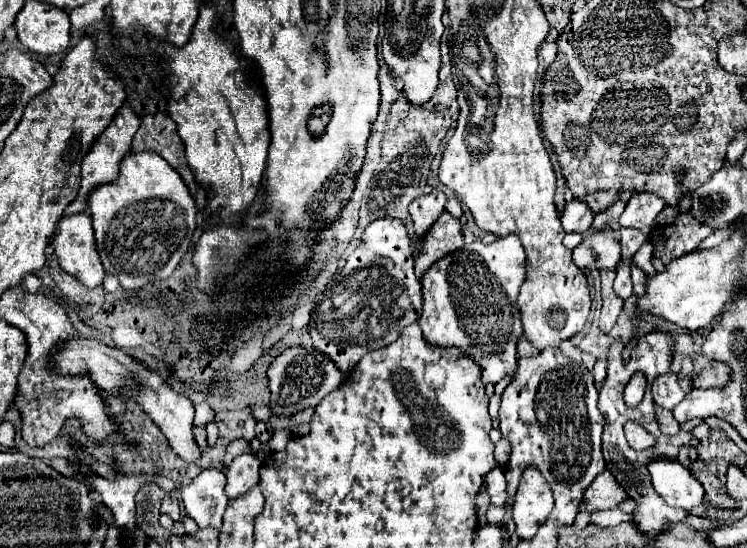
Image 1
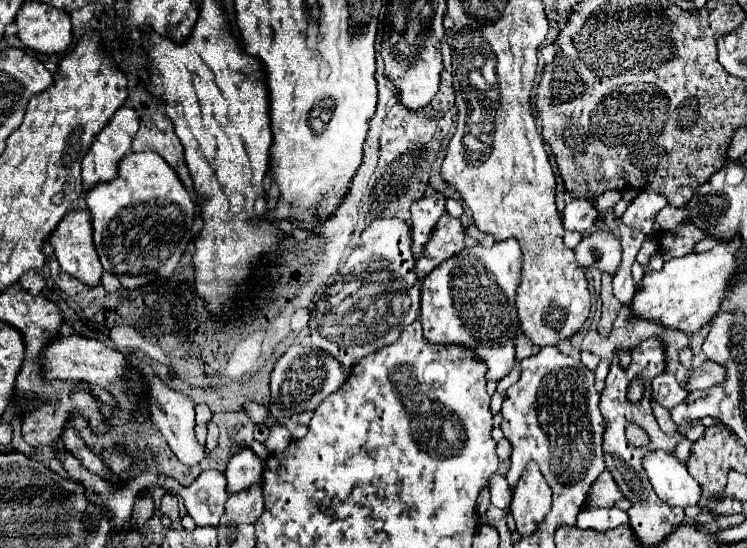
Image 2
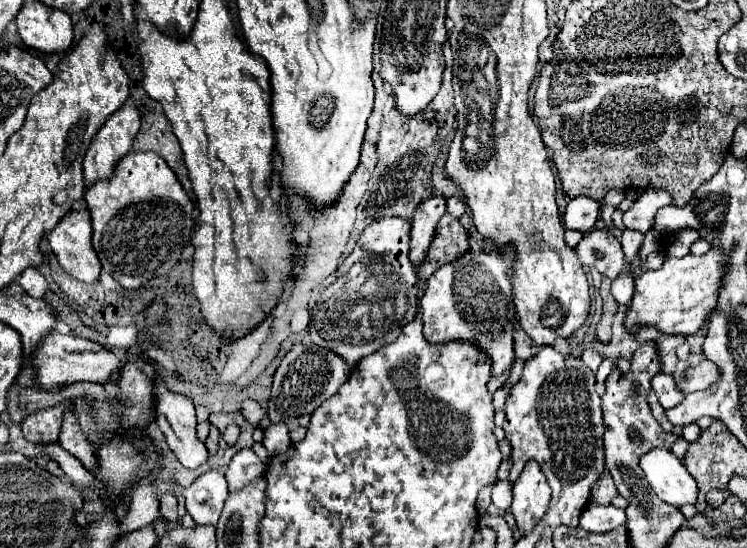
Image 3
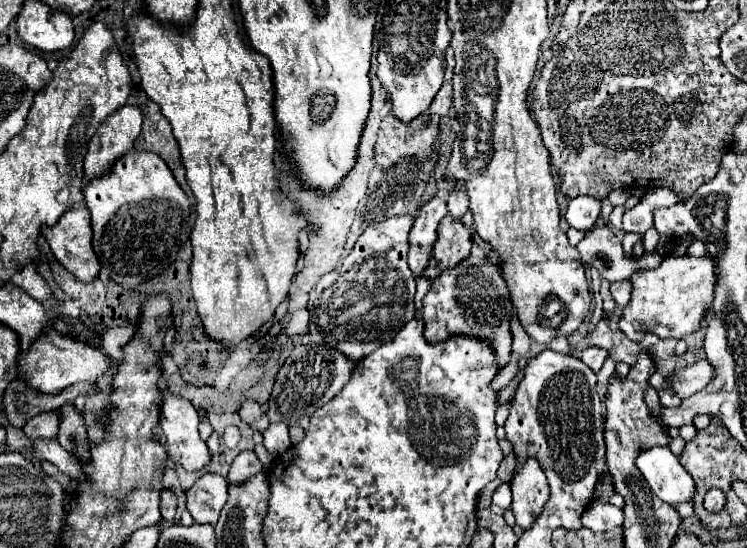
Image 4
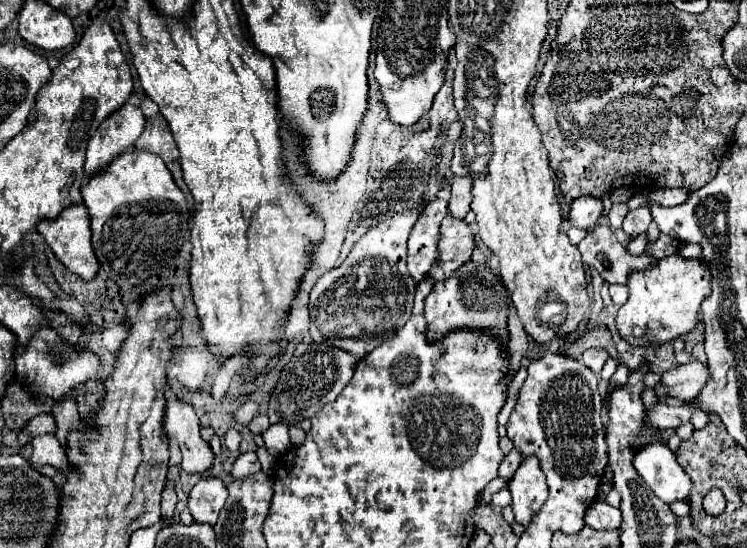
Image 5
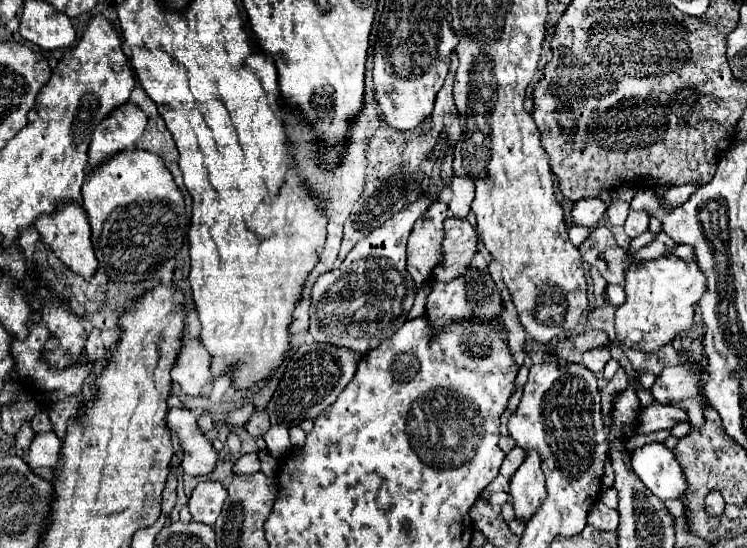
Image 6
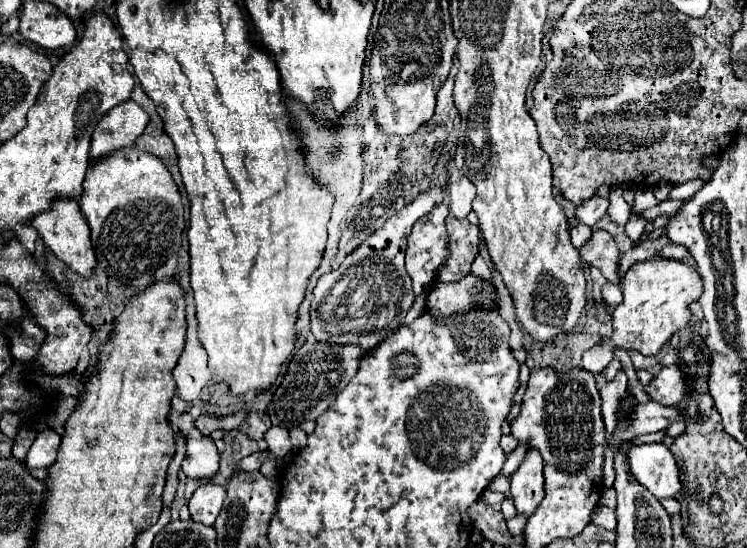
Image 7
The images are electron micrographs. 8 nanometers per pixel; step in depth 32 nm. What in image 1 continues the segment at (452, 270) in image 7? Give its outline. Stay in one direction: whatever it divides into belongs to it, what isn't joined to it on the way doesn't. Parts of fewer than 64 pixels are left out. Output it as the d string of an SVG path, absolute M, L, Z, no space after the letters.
M444 212L436 224L432 224L432 228L428 230L420 254L416 256L414 268L416 268L416 276L424 276L424 272L440 258L460 250L464 246L464 238L462 238L462 226L456 218L452 218L448 212Z

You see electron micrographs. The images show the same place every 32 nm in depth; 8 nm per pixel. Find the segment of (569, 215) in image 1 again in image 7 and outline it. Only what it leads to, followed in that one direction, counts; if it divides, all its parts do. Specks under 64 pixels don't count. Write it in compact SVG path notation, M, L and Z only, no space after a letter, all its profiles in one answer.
M594 196L592 200L586 200L582 206L578 206L578 210L576 210L576 218L578 218L578 222L582 222L582 224L594 226L594 224L606 214L608 206L610 206L608 198Z

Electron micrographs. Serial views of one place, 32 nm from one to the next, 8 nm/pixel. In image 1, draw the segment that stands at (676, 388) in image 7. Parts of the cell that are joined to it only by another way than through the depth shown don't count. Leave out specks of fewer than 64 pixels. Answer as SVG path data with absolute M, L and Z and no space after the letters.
M708 362L700 372L692 374L692 388L722 388L728 384L730 368L722 362Z

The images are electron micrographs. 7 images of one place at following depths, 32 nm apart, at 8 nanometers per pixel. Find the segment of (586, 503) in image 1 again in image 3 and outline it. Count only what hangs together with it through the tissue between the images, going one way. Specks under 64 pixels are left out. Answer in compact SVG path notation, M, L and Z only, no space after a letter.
M608 470L604 472L604 476L600 476L592 488L592 496L590 496L590 502L596 502L596 504L610 504L610 500L618 496L618 490L612 482L612 476L608 476Z

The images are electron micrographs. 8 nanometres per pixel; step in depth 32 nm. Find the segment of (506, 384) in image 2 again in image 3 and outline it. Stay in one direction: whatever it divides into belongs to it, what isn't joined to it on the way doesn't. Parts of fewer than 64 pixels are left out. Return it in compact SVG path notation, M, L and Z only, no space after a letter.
M516 359L512 368L512 371L511 371L510 377L501 388L502 389L510 388L514 384L516 384L521 378L523 367L524 367L524 360Z

